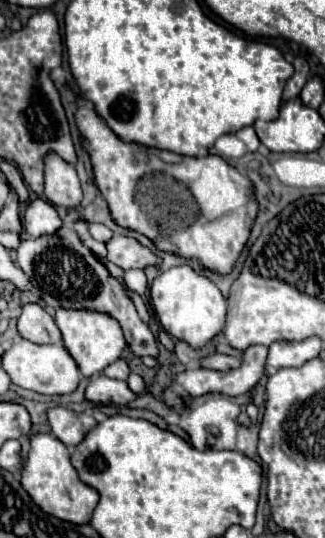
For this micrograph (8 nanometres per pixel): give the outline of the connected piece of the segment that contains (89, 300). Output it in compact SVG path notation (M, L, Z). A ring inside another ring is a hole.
M62 226L58 232L24 240L18 248L20 268L30 276L30 282L36 280L38 294L46 306L52 308L70 308L70 310L92 310L112 316L128 342L132 356L152 356L158 358L156 338L150 328L138 318L130 292L122 278L114 278L108 268L98 260L98 256L82 244L78 234L72 228Z

